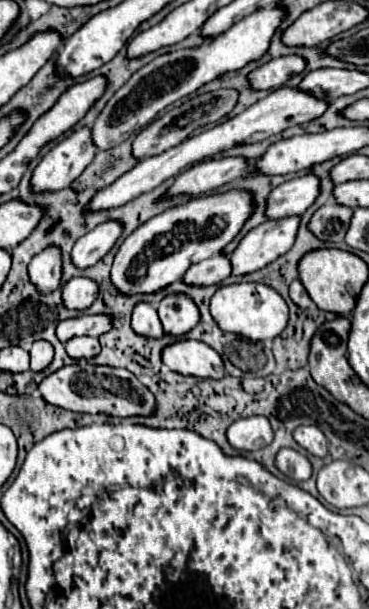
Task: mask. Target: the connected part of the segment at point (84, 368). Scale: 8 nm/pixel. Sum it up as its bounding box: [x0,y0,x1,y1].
[39,363,153,417]

